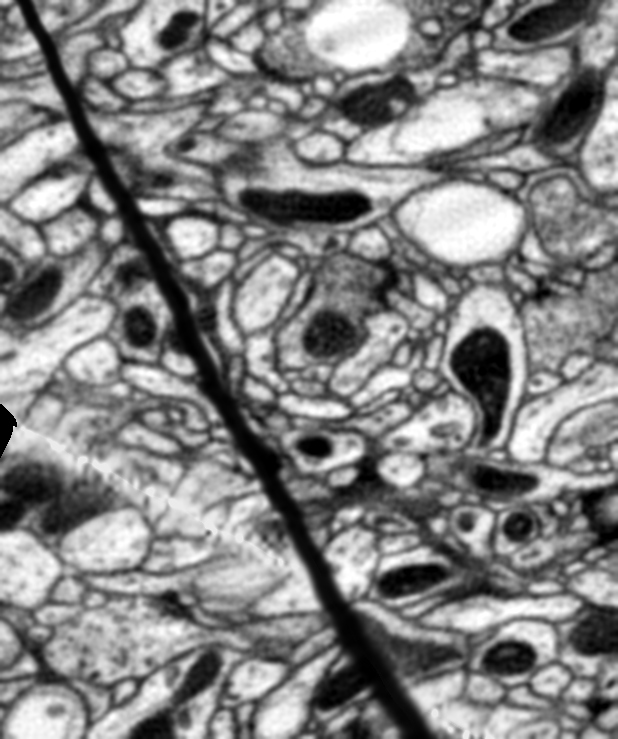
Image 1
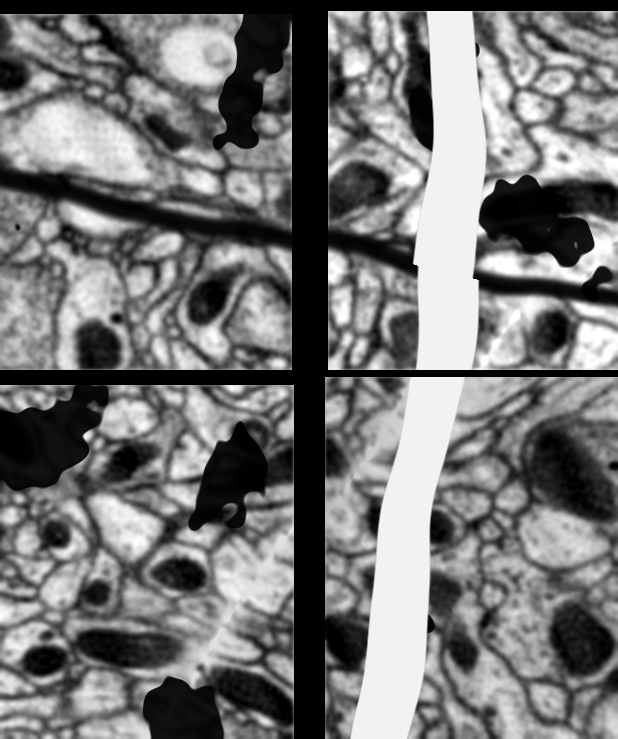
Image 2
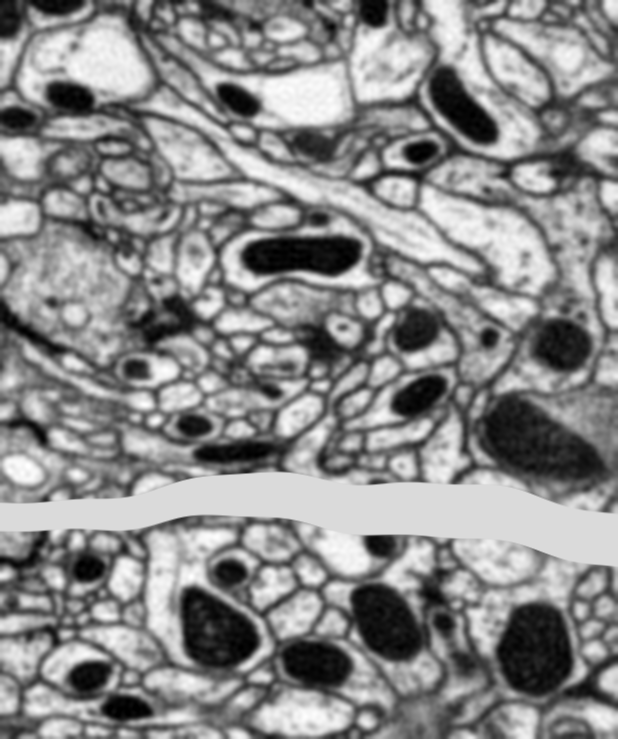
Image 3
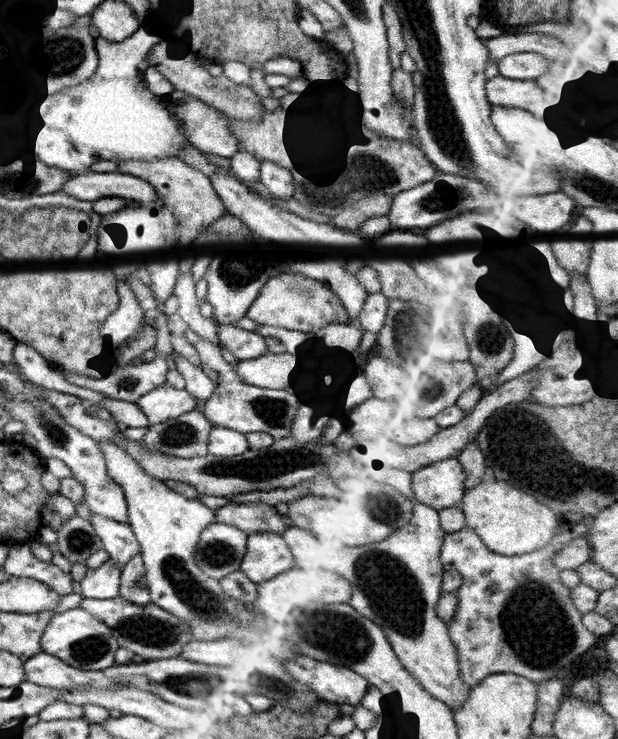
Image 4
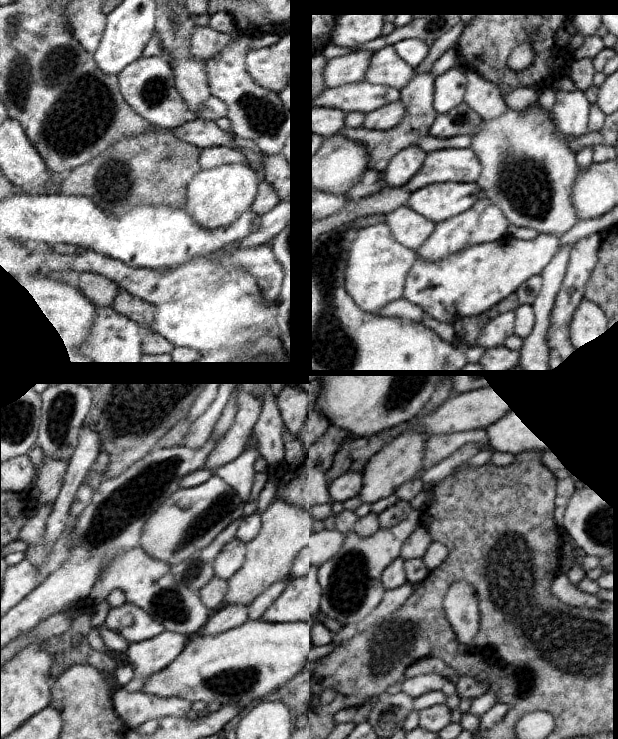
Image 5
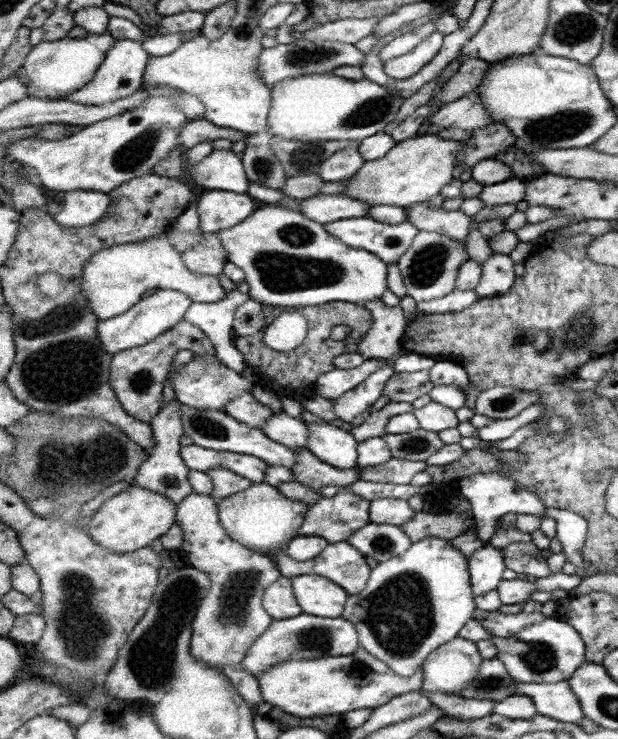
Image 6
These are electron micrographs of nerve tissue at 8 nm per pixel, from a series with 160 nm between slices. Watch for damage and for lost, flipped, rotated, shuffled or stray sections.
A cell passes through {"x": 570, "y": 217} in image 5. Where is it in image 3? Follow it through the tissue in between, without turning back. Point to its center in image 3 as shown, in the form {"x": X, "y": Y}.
{"x": 201, "y": 629}

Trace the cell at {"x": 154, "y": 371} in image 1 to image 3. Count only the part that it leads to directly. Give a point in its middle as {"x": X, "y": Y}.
{"x": 412, "y": 395}

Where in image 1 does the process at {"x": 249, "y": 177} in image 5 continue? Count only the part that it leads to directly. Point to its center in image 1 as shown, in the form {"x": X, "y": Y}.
{"x": 118, "y": 540}

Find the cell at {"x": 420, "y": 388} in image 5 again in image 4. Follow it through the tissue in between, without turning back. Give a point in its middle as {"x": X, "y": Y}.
{"x": 112, "y": 117}

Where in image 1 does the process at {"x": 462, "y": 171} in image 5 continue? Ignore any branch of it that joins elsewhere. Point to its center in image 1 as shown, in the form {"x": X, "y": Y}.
{"x": 346, "y": 568}

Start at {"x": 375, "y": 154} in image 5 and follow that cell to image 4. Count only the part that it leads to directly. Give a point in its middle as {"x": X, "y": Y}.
{"x": 251, "y": 517}

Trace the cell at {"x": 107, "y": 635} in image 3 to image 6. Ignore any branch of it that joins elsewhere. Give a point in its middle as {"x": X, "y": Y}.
{"x": 504, "y": 626}

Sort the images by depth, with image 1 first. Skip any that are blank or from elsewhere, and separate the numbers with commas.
1, 2, 4, 3, 6, 5

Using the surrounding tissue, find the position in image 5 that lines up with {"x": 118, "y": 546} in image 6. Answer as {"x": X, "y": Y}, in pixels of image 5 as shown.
{"x": 219, "y": 242}

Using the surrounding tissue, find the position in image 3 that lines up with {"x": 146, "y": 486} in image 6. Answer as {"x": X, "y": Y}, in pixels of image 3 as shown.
{"x": 471, "y": 457}

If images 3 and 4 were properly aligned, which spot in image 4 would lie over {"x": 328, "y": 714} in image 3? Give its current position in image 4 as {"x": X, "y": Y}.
{"x": 331, "y": 681}

